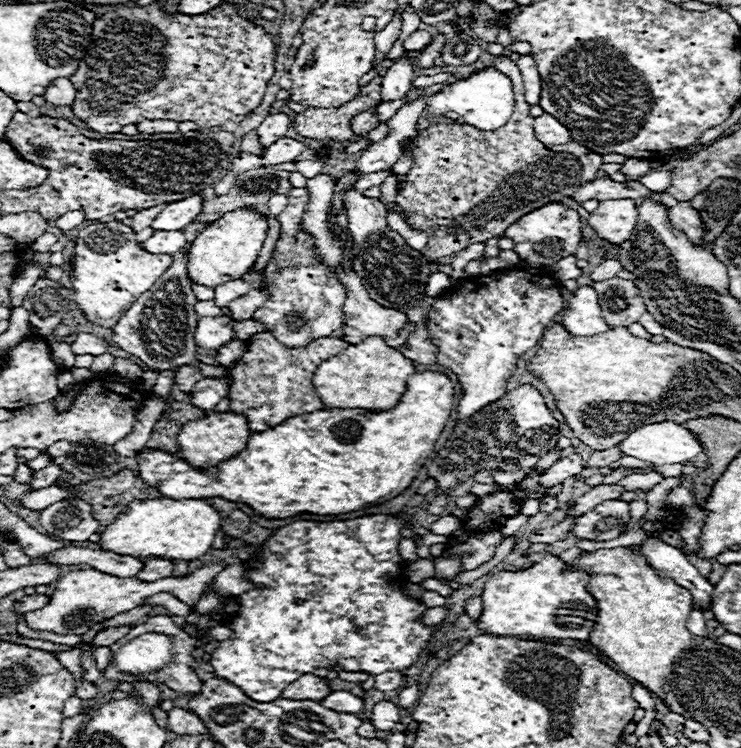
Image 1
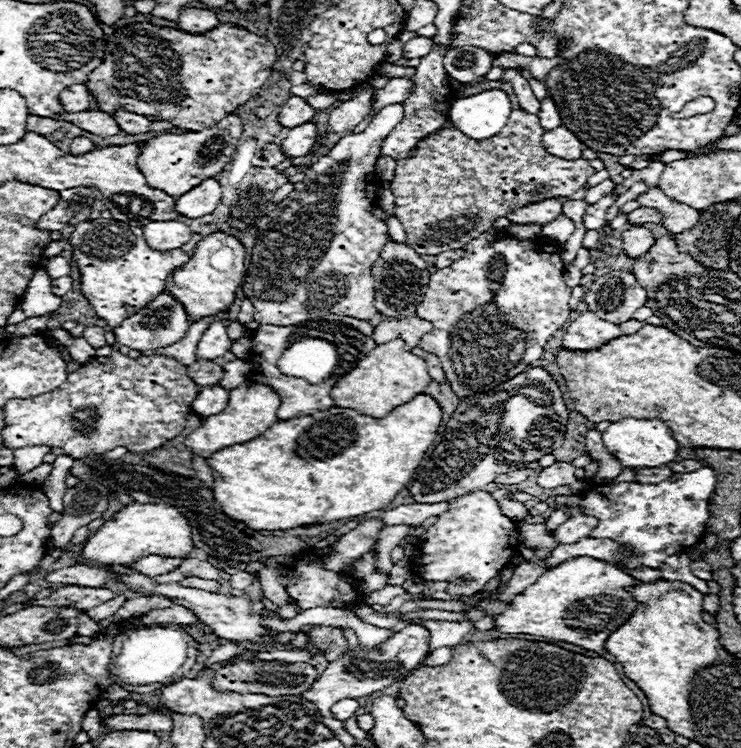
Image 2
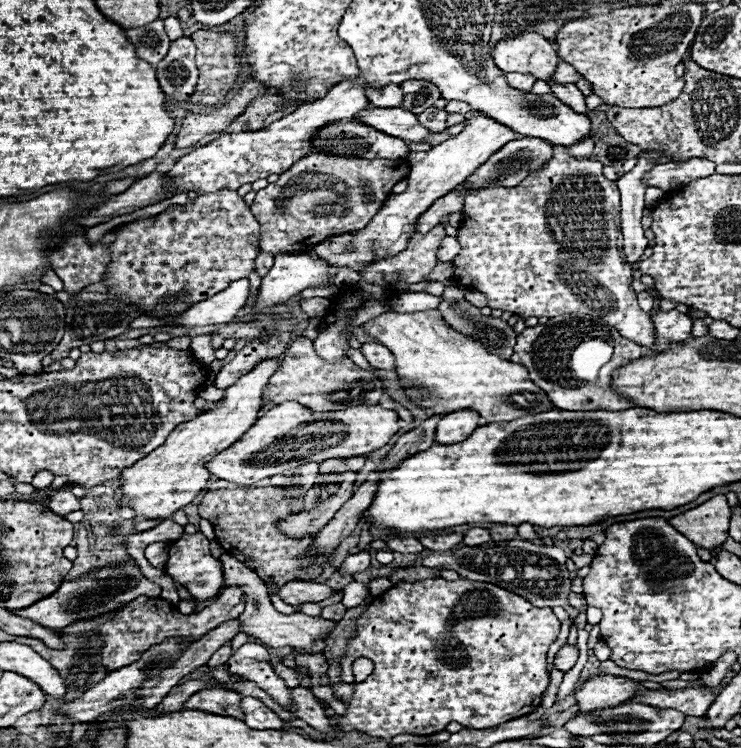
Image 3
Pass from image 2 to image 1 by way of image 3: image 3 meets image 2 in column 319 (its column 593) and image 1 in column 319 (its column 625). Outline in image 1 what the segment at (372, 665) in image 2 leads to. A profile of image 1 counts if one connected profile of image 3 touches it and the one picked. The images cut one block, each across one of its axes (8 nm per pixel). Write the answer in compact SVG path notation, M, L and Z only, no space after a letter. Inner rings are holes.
M312 674L312 676L302 676L300 680L296 680L296 684L290 684L282 692L282 698L322 702L330 692L332 692L332 688L326 684L326 680Z

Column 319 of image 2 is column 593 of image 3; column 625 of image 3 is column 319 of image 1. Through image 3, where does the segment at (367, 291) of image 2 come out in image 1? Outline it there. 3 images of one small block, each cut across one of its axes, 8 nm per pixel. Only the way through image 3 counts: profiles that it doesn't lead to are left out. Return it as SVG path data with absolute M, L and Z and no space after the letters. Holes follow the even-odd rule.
M292 188L288 192L288 206L278 216L278 220L280 220L280 238L278 238L276 248L272 252L272 260L264 268L264 282L268 284L268 288L262 290L262 292L266 292L270 298L252 316L252 320L262 322L264 328L276 336L276 340L288 344L290 348L304 346L304 344L320 338L320 336L334 334L334 330L338 330L344 324L342 306L344 306L346 296L348 296L346 286L342 286L338 282L334 270L328 268L320 260L320 256L314 252L314 238L302 228L302 214L306 212L306 204L308 204L308 190L306 188Z

